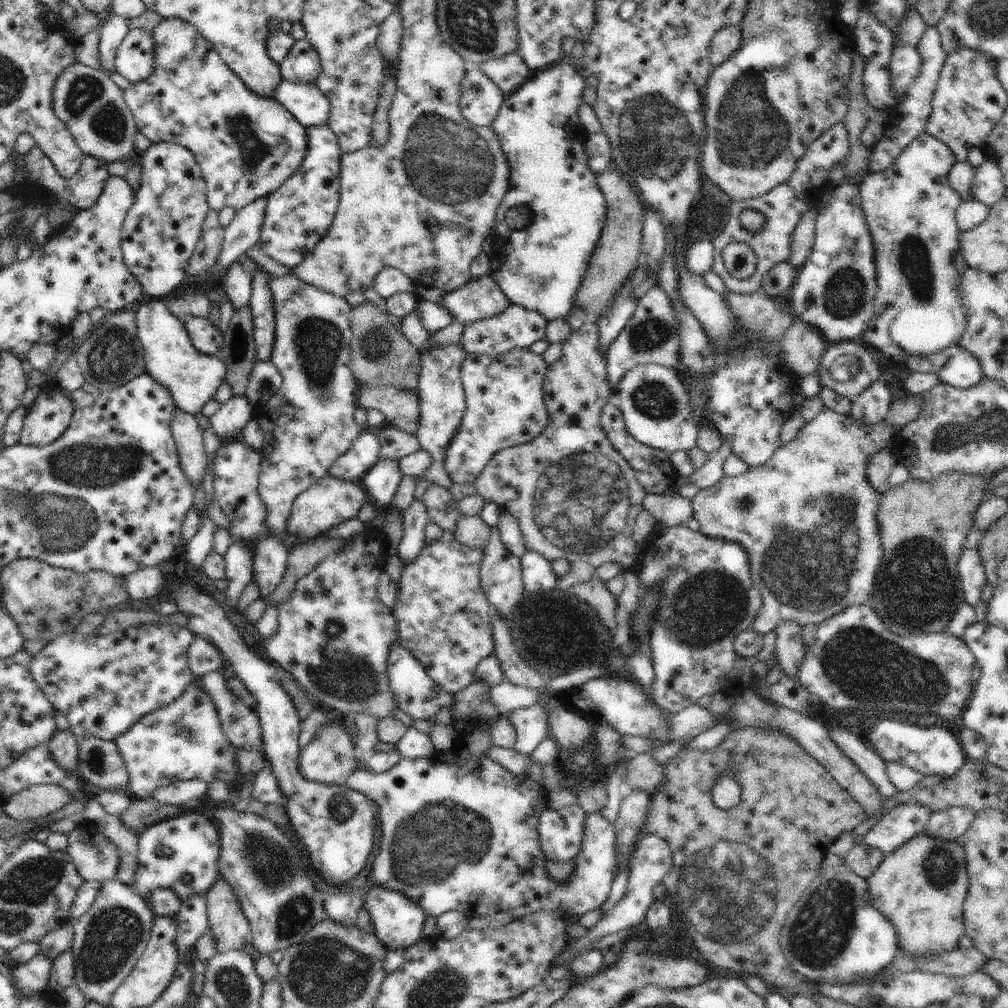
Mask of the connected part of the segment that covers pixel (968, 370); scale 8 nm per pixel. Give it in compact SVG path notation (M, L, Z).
M958 350L937 375L942 383L957 389L967 389L980 382L983 372L977 358L967 350Z

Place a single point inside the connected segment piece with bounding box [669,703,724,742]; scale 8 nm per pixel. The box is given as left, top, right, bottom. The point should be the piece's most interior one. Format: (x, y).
(694, 720)

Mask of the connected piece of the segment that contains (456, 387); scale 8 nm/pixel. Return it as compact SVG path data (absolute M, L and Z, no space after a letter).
M417 308L402 319L402 334L421 352L421 371L416 388L419 396L419 448L429 452L433 459L424 477L428 484L437 484L449 489L453 480L445 469L446 451L458 432L466 410L465 392L461 379L461 366L467 352L460 343L447 347L432 347L429 338L433 337L423 326Z

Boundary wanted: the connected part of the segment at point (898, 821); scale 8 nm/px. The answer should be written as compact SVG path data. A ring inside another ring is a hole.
M916 801L900 803L886 812L859 841L888 855L922 834L931 814L931 808Z

